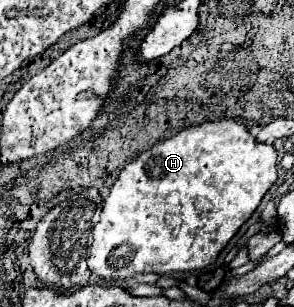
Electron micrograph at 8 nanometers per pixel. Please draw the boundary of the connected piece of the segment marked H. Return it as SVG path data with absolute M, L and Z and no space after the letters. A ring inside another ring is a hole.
M219 120L191 126L165 142L145 150L129 162L103 202L101 220L93 228L89 270L103 282L129 280L137 272L169 276L173 272L203 270L217 260L227 242L257 210L265 192L277 180L277 152L257 142L241 122Z

